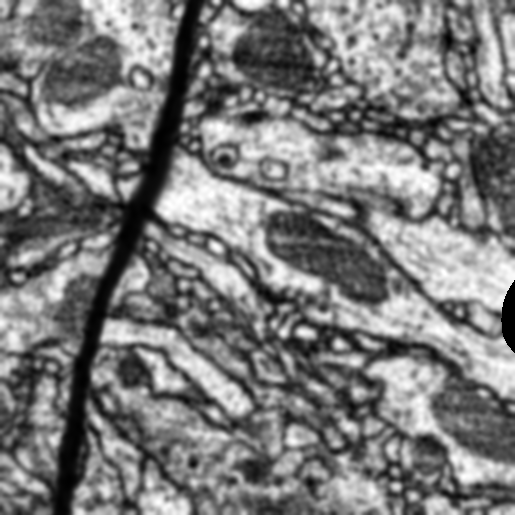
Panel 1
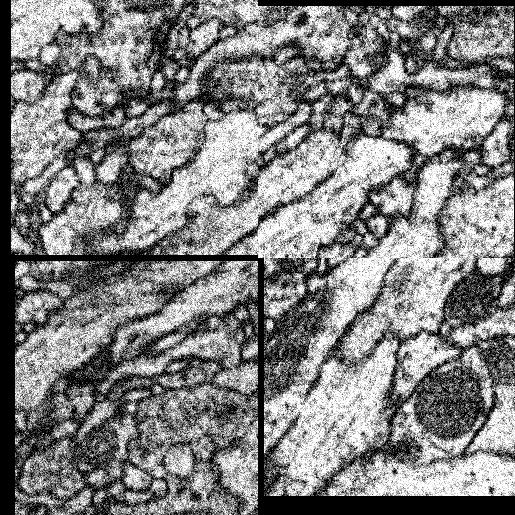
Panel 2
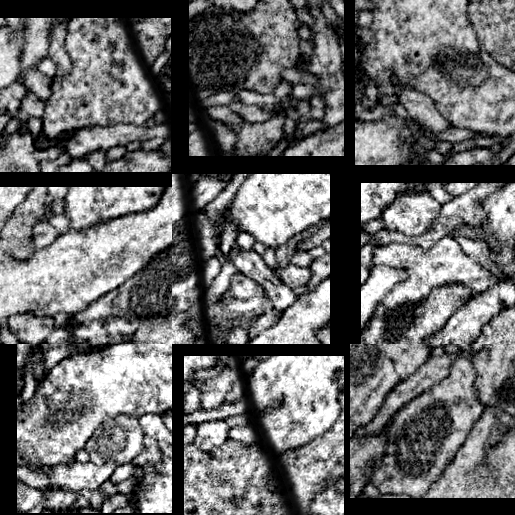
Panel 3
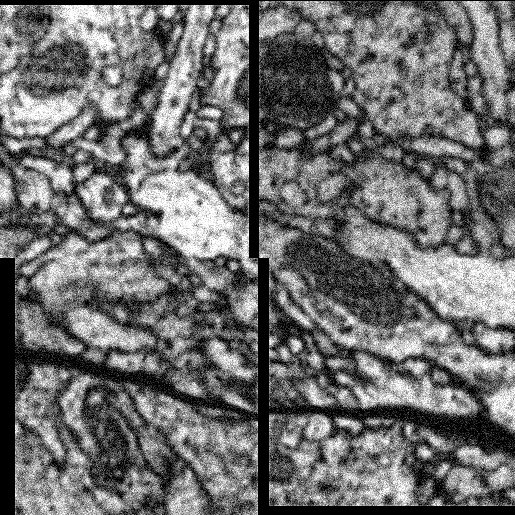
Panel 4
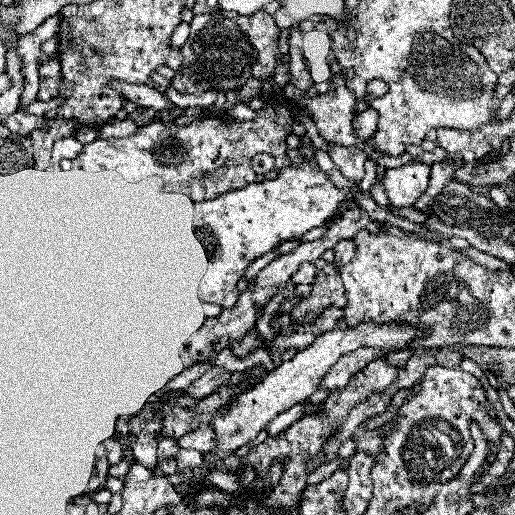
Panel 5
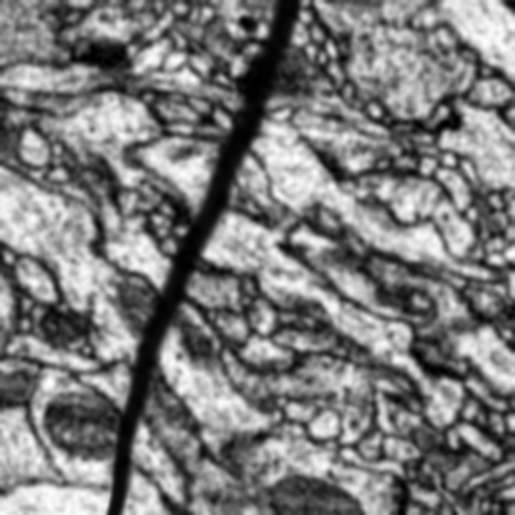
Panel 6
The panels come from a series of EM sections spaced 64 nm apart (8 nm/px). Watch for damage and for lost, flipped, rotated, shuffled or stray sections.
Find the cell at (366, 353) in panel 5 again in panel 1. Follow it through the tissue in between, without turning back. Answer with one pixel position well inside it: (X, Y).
(164, 381)

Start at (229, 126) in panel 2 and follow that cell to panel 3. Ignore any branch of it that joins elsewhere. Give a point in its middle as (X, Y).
(80, 267)

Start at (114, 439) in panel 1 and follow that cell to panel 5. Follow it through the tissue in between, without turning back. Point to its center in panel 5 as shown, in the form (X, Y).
(358, 496)

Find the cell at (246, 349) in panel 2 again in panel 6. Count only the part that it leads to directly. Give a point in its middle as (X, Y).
(234, 329)

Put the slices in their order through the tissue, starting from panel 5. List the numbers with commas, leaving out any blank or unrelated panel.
5, 1, 4, 3, 6, 2

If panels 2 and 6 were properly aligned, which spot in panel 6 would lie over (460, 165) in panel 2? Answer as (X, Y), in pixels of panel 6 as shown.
(64, 162)

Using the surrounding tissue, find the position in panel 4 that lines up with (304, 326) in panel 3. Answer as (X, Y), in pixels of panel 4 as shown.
(195, 344)

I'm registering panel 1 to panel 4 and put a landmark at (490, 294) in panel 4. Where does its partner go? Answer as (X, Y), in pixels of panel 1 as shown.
(482, 277)

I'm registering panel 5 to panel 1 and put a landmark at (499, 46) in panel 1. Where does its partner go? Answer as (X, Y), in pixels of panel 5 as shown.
(7, 48)

